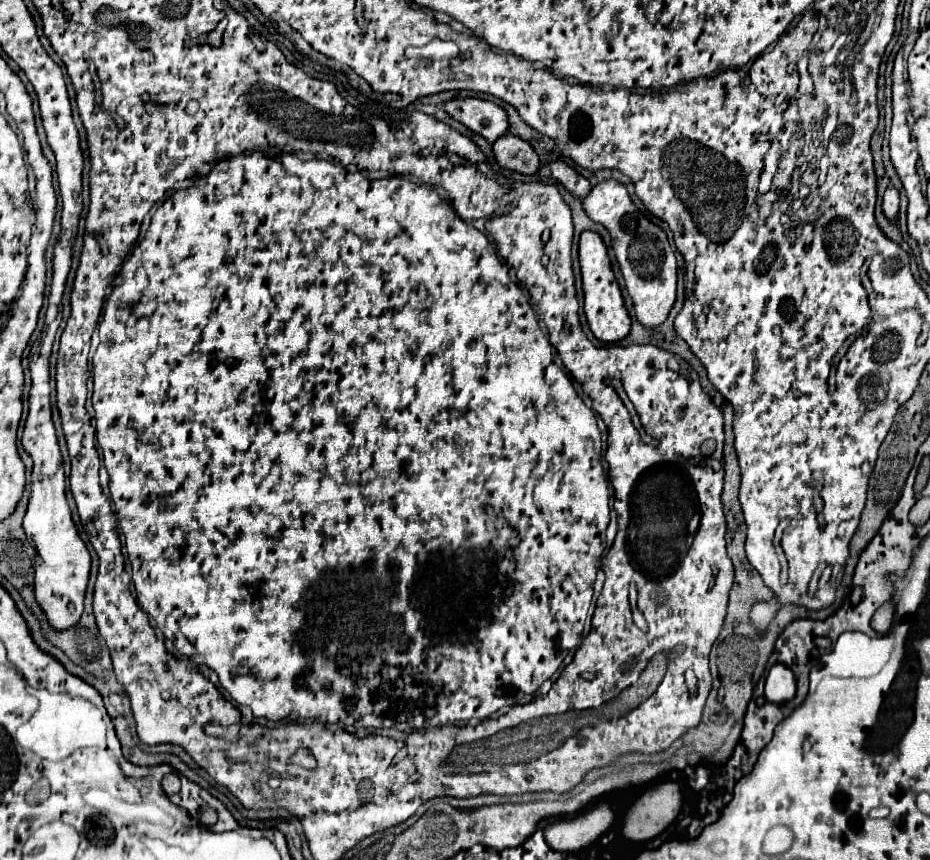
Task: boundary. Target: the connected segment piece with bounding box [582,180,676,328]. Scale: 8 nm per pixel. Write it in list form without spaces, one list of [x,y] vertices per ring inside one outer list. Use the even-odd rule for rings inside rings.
[[[604,180],[596,184],[588,196],[582,198],[586,214],[608,228],[612,236],[612,248],[620,262],[622,276],[626,280],[628,294],[634,300],[636,318],[642,326],[654,328],[668,318],[668,312],[676,300],[676,256],[668,244],[662,228],[652,224],[630,200],[628,190],[618,180]]]

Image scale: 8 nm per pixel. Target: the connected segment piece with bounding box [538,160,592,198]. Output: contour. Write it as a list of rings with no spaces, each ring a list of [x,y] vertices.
[[[556,160],[556,162],[548,162],[544,164],[540,170],[538,170],[540,178],[552,178],[556,180],[558,184],[562,184],[568,192],[572,192],[574,196],[582,198],[584,194],[588,194],[588,190],[592,188],[590,182],[578,174],[574,168],[570,168],[566,162],[562,160]]]

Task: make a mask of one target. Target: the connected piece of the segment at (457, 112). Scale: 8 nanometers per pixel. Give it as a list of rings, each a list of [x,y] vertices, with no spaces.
[[[454,98],[444,104],[444,110],[472,132],[484,136],[490,144],[508,132],[506,112],[494,102],[480,98]]]

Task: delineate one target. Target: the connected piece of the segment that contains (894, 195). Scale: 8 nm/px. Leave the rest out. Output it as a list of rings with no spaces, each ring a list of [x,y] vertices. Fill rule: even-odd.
[[[888,186],[884,192],[884,202],[882,202],[884,214],[888,218],[888,222],[898,222],[898,210],[900,210],[900,194],[896,188]]]

